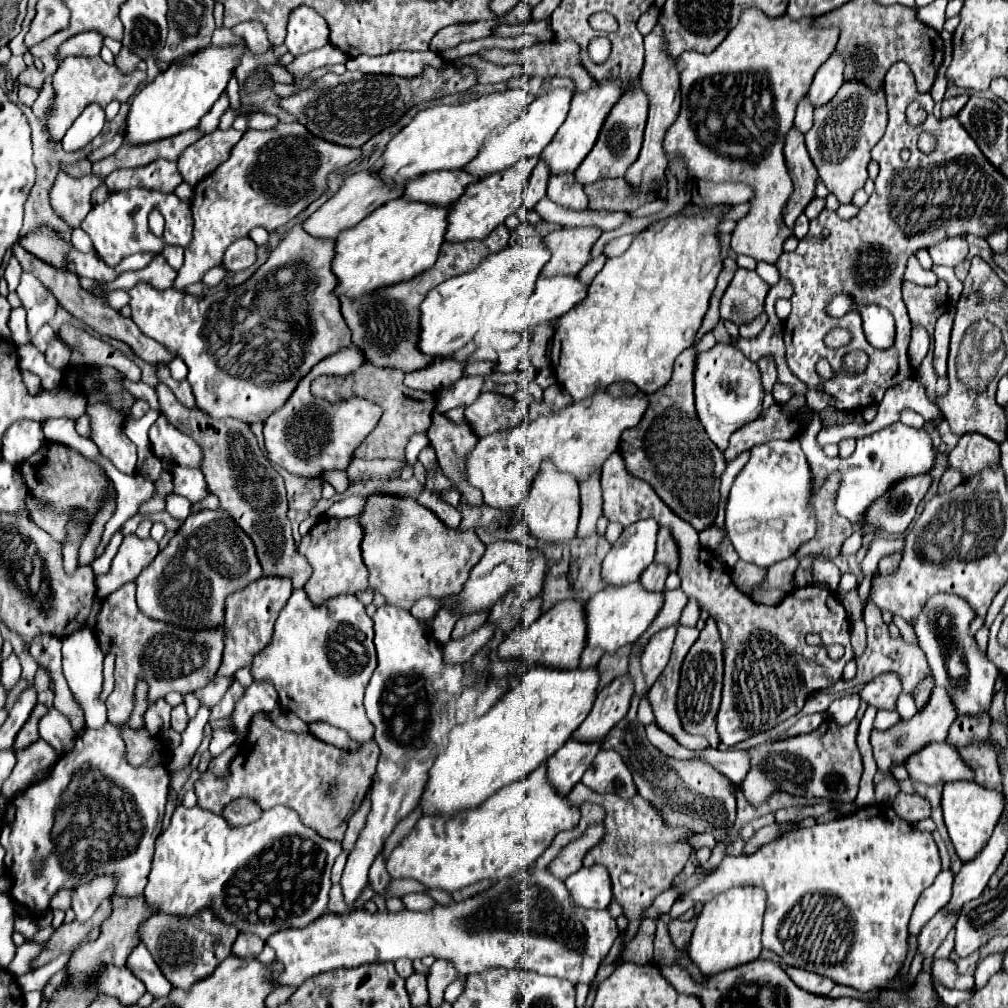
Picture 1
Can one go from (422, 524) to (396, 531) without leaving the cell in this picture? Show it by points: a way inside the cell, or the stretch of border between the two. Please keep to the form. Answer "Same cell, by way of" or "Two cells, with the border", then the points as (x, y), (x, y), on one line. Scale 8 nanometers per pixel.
Same cell, by way of (409, 520)

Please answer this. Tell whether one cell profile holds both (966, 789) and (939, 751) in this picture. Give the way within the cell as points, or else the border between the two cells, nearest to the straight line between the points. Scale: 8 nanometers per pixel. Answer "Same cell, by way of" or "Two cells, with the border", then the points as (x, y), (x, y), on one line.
Two cells, with the border (944, 785), (947, 782), (974, 780)

